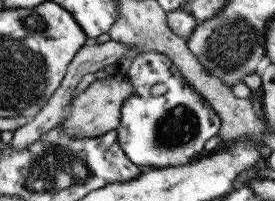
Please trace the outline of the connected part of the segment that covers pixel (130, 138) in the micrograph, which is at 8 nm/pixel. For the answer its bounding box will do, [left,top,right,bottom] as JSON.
[115,52,220,166]

